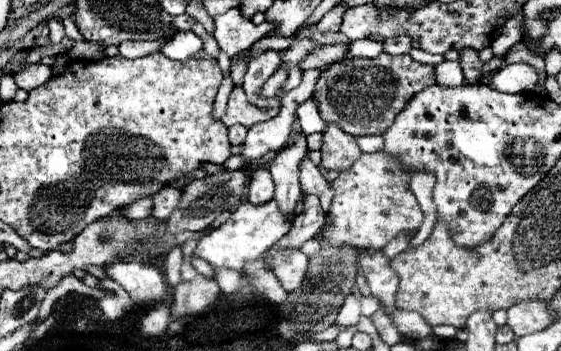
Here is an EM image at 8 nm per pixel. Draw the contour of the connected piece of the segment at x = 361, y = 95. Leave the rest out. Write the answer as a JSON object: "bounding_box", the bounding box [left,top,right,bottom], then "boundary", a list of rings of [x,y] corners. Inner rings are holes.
{"bounding_box":[314,53,434,135],"boundary":[[[380,53],[374,59],[346,59],[332,63],[318,79],[314,99],[326,123],[336,123],[346,133],[382,135],[406,103],[422,89],[434,85],[434,67],[412,61],[410,55]]]}

